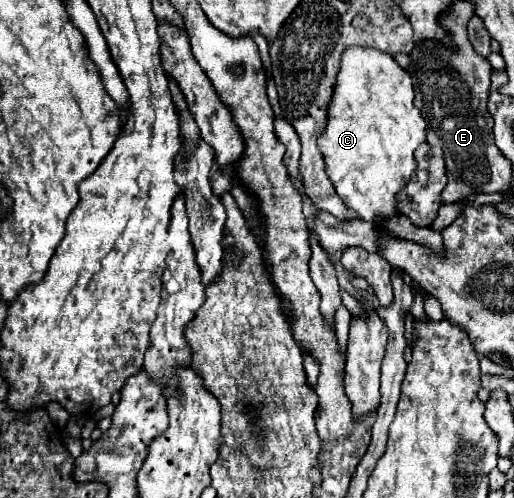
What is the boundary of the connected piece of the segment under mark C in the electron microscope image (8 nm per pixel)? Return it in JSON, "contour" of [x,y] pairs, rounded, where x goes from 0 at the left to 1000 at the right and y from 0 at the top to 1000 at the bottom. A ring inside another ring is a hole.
{"contour":[[[677,96],[669,108],[665,108],[665,124],[661,124],[661,145],[658,145],[658,157],[654,157],[654,173],[650,173],[650,201],[646,201],[646,217],[638,221],[638,253],[630,261],[630,269],[623,273],[623,293],[626,293],[626,305],[630,305],[630,317],[634,317],[634,349],[638,357],[646,361],[650,369],[650,382],[658,386],[658,394],[669,402],[669,410],[681,418],[681,422],[693,422],[693,430],[704,438],[704,442],[732,442],[732,438],[759,438],[759,434],[770,434],[774,430],[774,386],[786,382],[786,369],[794,369],[802,345],[809,341],[809,317],[805,317],[805,305],[817,289],[829,285],[829,241],[821,237],[817,221],[805,213],[805,165],[802,165],[802,153],[794,141],[778,137],[774,124],[755,112],[751,104],[739,104],[739,100],[724,100],[724,96]]]}

